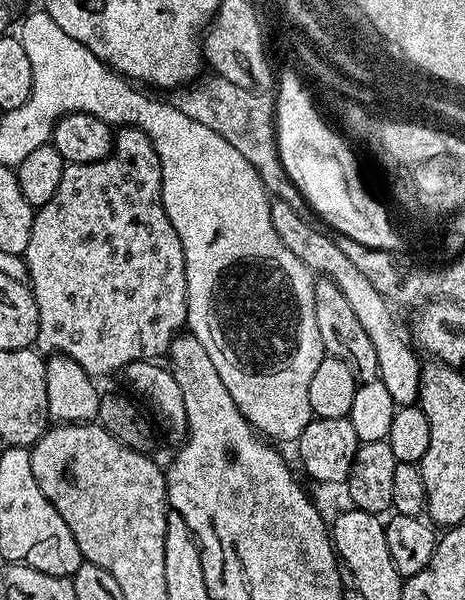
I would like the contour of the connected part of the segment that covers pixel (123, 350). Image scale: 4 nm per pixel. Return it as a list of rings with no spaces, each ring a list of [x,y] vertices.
[[[121,127],[113,137],[113,154],[103,161],[94,163],[71,163],[63,169],[63,178],[59,181],[59,189],[47,205],[36,208],[31,225],[31,241],[27,241],[24,254],[29,270],[29,286],[39,309],[39,333],[36,346],[45,353],[56,353],[79,361],[88,375],[100,377],[112,371],[120,372],[131,362],[141,360],[157,361],[168,352],[175,335],[182,334],[187,317],[187,277],[185,276],[185,258],[183,245],[179,241],[179,233],[171,225],[167,213],[161,204],[161,166],[159,153],[155,153],[155,145],[145,133],[137,127]]]

